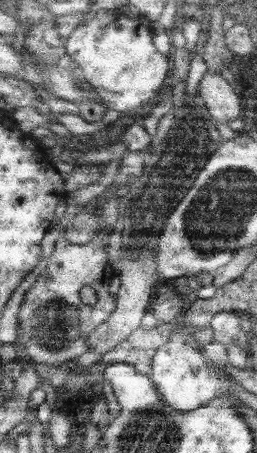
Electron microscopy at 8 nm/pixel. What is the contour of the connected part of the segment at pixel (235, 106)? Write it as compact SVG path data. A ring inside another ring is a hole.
M208 71L198 85L200 98L206 105L210 117L217 123L229 124L240 121L241 98L219 73Z

